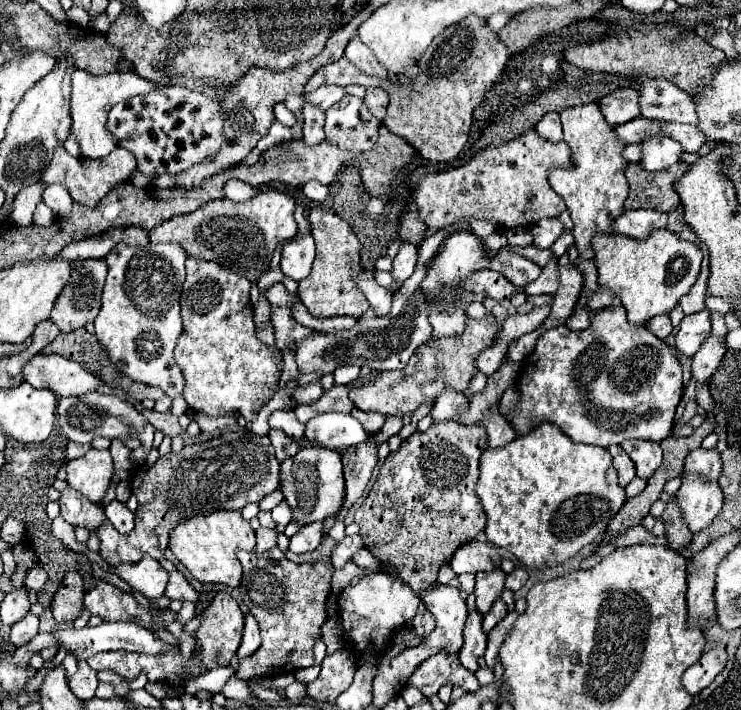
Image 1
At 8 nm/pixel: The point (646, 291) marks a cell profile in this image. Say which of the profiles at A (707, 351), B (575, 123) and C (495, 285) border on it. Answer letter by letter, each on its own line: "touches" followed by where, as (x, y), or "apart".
A: apart
B: touches (591, 242)
C: apart

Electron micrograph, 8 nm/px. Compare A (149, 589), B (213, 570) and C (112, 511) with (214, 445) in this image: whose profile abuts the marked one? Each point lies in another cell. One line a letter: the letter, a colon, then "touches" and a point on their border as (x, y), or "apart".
A: touches (135, 561)
B: touches (195, 515)
C: touches (118, 530)

